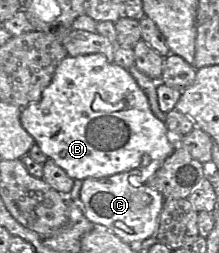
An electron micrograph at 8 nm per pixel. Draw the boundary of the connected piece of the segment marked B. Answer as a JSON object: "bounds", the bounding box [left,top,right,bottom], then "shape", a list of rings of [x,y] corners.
{"bounds":[20,54,178,185],"shape":[[[103,54],[67,56],[57,67],[41,99],[24,108],[20,120],[47,159],[74,182],[129,172],[132,185],[147,184],[178,144],[166,124],[153,114],[147,96],[128,70],[108,62]]]}

